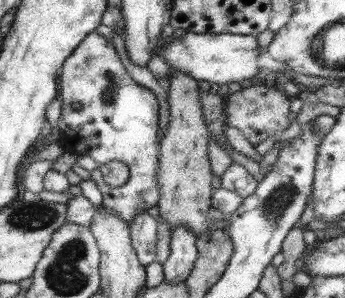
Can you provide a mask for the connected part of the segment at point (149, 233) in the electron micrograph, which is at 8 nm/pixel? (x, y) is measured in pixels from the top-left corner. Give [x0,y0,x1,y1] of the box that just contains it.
[130,210,156,265]

